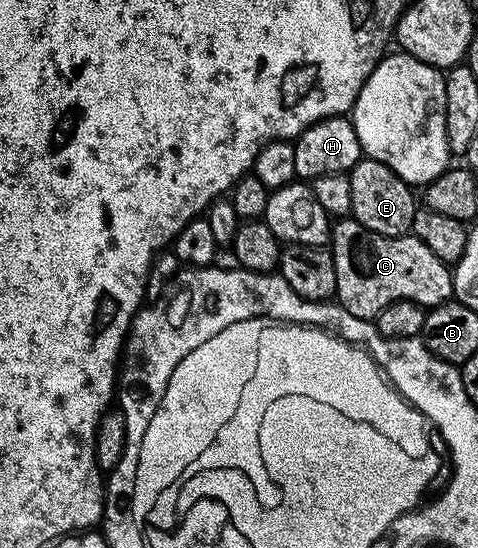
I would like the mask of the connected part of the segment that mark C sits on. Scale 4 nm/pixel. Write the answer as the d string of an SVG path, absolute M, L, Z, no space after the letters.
M343 217L331 228L329 250L337 269L338 306L353 317L371 321L393 301L413 301L425 309L439 307L452 298L452 268L436 257L416 235L385 237L365 229L358 221Z

